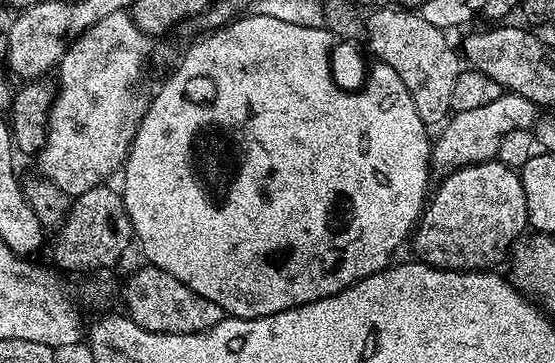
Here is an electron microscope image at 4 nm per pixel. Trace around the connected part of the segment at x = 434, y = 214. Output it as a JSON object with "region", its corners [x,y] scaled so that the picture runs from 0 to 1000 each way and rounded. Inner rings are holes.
{"region":[[[890,438],[838,455],[832,466],[804,474],[796,488],[802,490],[796,493],[795,512],[778,523],[759,590],[759,606],[748,623],[741,675],[751,683],[750,705],[766,727],[782,730],[787,741],[832,747],[874,747],[894,733],[888,730],[894,719],[903,719],[908,708],[912,716],[914,700],[933,672],[953,614],[950,537],[942,537],[937,474],[917,466],[906,446]]]}

